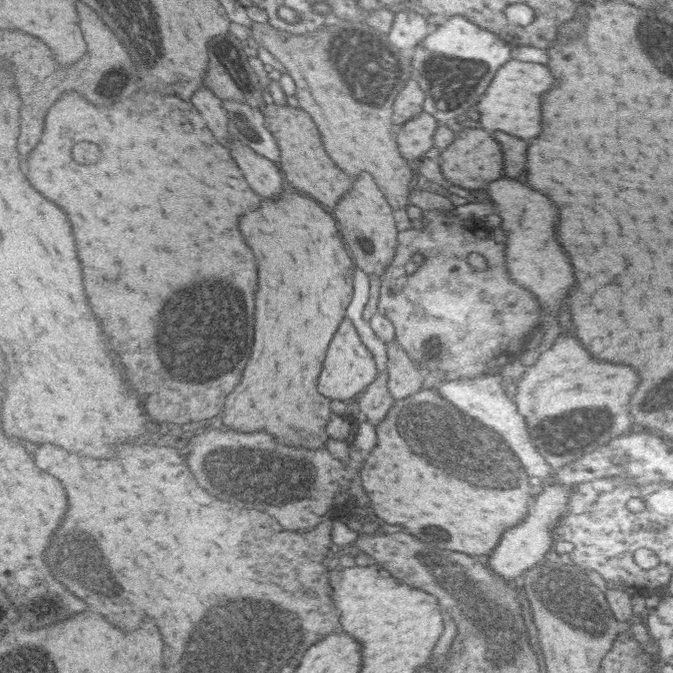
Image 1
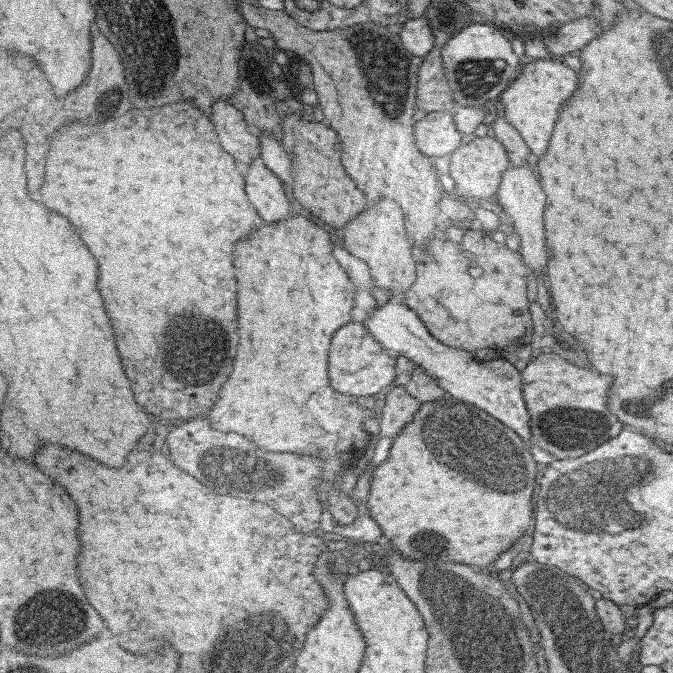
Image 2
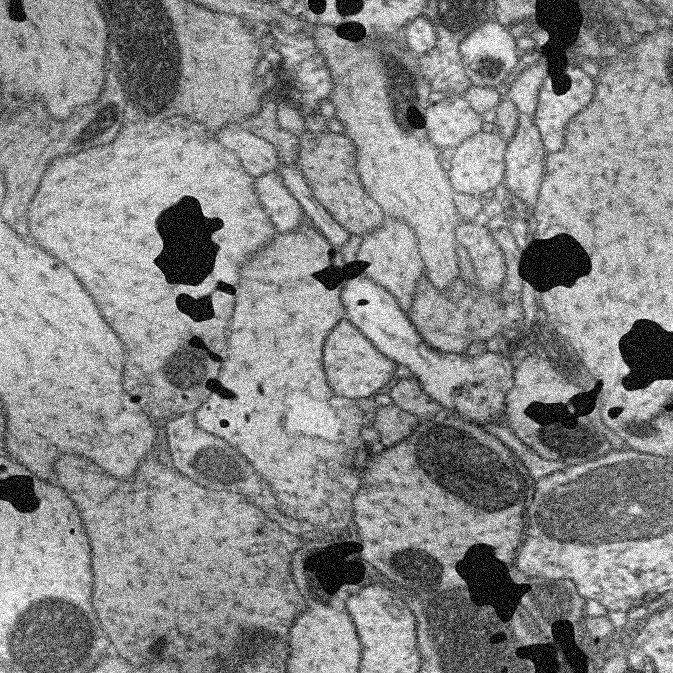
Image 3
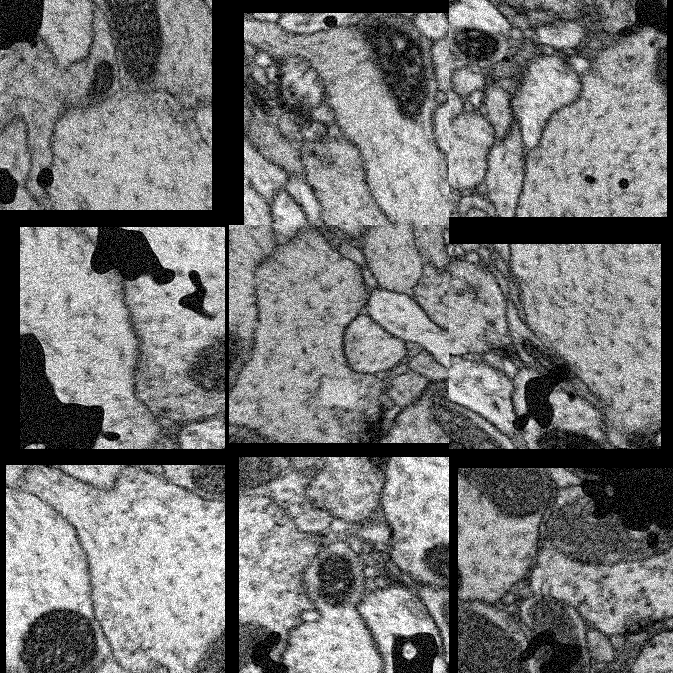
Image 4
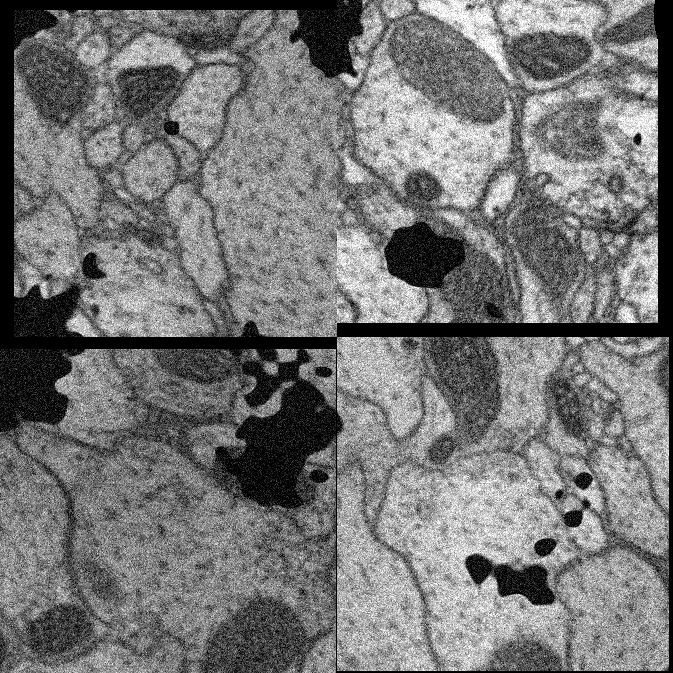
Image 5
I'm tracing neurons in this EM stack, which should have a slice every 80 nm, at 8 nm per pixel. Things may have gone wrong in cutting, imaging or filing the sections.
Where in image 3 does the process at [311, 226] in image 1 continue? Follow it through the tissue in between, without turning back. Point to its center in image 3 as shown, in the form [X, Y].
[272, 403]

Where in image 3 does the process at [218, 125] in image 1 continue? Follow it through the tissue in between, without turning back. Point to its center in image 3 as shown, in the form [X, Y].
[261, 156]

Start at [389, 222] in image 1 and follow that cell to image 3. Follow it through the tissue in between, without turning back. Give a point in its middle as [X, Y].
[392, 255]

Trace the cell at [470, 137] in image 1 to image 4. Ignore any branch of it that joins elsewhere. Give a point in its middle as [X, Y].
[466, 151]

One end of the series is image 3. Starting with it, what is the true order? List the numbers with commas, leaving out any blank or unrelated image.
3, 4, 2, 5, 1

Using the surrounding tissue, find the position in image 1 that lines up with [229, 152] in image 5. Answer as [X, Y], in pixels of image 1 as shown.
[560, 144]

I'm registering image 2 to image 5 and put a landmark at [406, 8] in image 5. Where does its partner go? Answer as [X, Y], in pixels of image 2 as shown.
[436, 385]

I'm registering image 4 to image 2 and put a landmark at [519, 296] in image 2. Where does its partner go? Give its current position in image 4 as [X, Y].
[499, 315]

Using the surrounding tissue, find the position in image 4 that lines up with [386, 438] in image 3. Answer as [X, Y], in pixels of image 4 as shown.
[405, 401]

